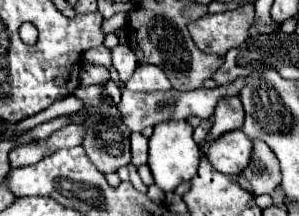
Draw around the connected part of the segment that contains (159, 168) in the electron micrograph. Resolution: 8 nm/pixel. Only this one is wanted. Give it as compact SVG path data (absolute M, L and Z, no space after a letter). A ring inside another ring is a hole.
M162 122L154 128L150 136L150 150L148 150L148 166L154 176L154 184L162 188L162 192L174 192L176 186L184 180L192 180L198 162L200 162L200 146L192 138L192 126L188 122Z

